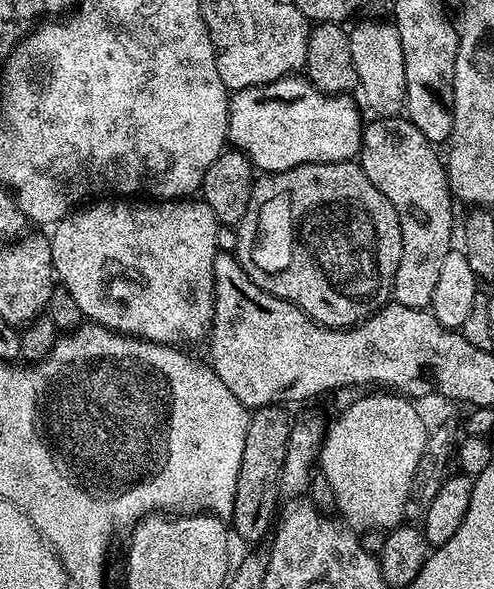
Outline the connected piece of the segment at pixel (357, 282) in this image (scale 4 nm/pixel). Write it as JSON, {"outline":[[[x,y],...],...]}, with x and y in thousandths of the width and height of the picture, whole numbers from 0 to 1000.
{"outline":[[[698,272],[678,278],[609,278],[591,289],[524,297],[516,304],[514,321],[502,336],[502,357],[490,375],[478,384],[478,392],[482,397],[478,433],[486,452],[494,452],[494,458],[510,472],[510,479],[518,479],[518,486],[543,492],[543,499],[591,513],[609,530],[623,533],[623,540],[632,540],[642,550],[656,552],[658,557],[713,557],[721,550],[731,550],[735,543],[763,530],[767,523],[775,523],[779,516],[791,514],[802,458],[810,452],[814,436],[810,370],[802,363],[794,343],[785,343],[785,336],[777,336],[777,329],[769,329],[769,323],[761,323],[761,316],[753,316],[753,309],[745,309],[745,295],[737,295],[731,277]]]}

